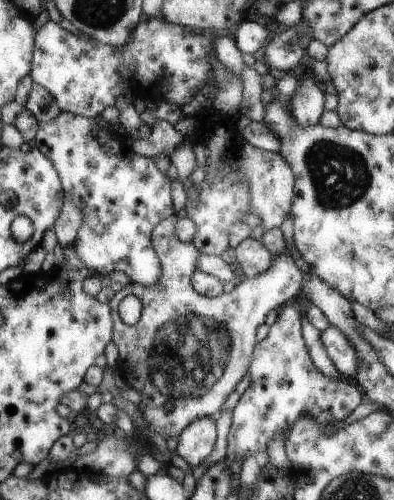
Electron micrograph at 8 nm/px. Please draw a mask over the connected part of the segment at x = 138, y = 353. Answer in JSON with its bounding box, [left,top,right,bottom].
[107,212,304,440]

